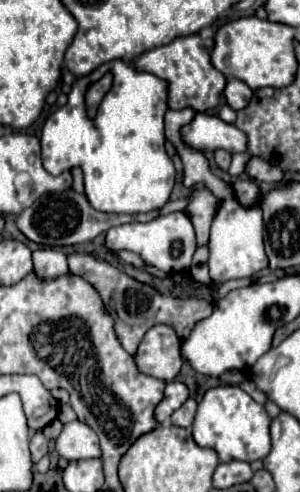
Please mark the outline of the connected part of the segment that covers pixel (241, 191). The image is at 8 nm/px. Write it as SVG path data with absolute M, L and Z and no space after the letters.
M236 180L232 184L232 188L236 192L238 202L244 204L244 206L252 206L252 204L258 204L260 202L260 196L262 194L260 194L258 186L254 182L250 182L250 180Z

